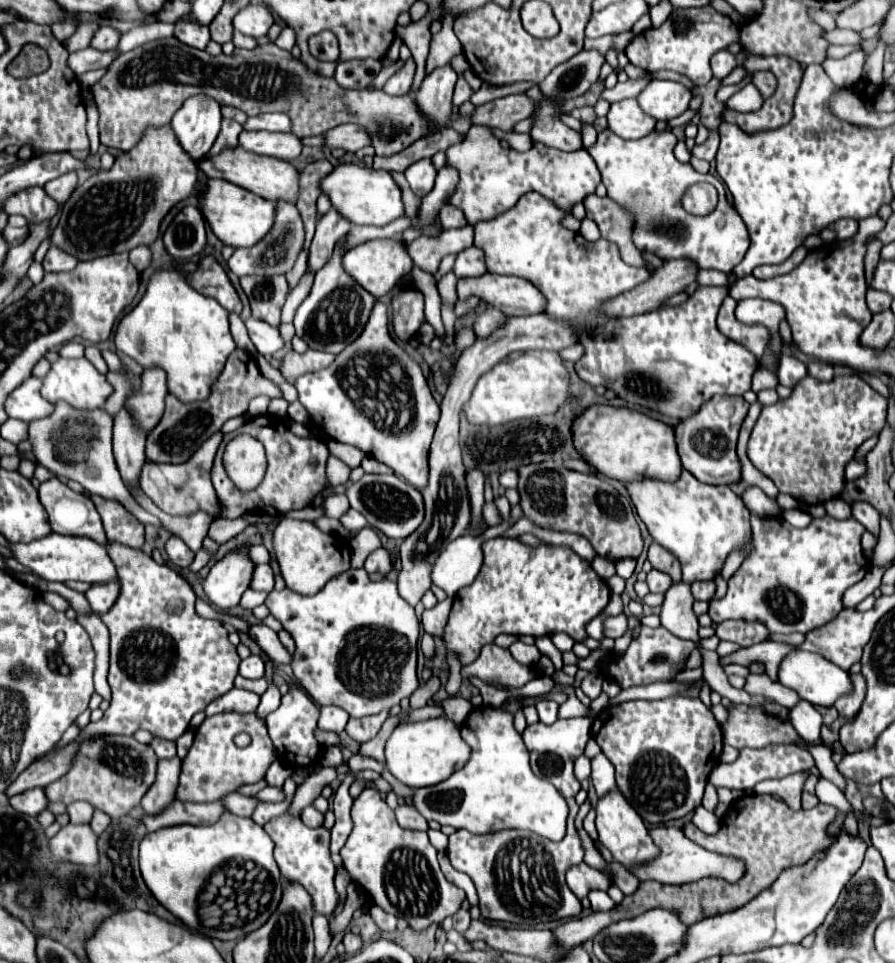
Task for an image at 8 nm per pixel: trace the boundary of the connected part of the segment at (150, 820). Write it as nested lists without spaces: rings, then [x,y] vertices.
[[[174,801],[158,817],[144,817],[144,825],[148,827],[148,831],[172,827],[172,825],[182,825],[182,823],[210,825],[210,823],[216,823],[226,811],[228,809],[222,805],[222,801],[212,801],[212,803]]]

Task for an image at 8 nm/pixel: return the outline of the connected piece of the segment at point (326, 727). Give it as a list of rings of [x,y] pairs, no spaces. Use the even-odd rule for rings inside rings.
[[[334,705],[322,707],[320,709],[320,719],[318,719],[318,727],[322,731],[332,731],[332,733],[342,733],[344,727],[348,723],[348,713],[344,709],[338,709]]]

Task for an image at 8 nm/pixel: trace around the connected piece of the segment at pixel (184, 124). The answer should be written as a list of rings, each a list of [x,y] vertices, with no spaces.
[[[206,95],[188,97],[172,117],[174,133],[184,151],[196,161],[214,145],[220,131],[220,105]]]

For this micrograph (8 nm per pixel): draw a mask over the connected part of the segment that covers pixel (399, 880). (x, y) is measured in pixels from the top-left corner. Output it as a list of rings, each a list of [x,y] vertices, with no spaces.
[[[366,787],[352,805],[352,833],[340,857],[352,881],[364,889],[374,905],[386,909],[408,921],[414,931],[424,931],[430,925],[438,925],[444,917],[454,915],[462,901],[464,891],[448,883],[442,875],[436,859],[436,849],[430,845],[424,831],[406,831],[398,825],[394,811],[386,805],[374,787]]]

